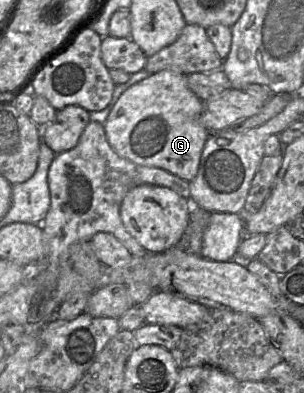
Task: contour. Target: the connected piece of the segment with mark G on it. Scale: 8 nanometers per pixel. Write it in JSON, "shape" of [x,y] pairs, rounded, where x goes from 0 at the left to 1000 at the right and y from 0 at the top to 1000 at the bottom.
{"shape":[[[533,178],[428,219],[365,277],[342,331],[359,369],[391,397],[447,417],[539,430],[628,463],[651,438],[661,389],[694,338],[661,313],[668,257],[618,224],[612,193]]]}

